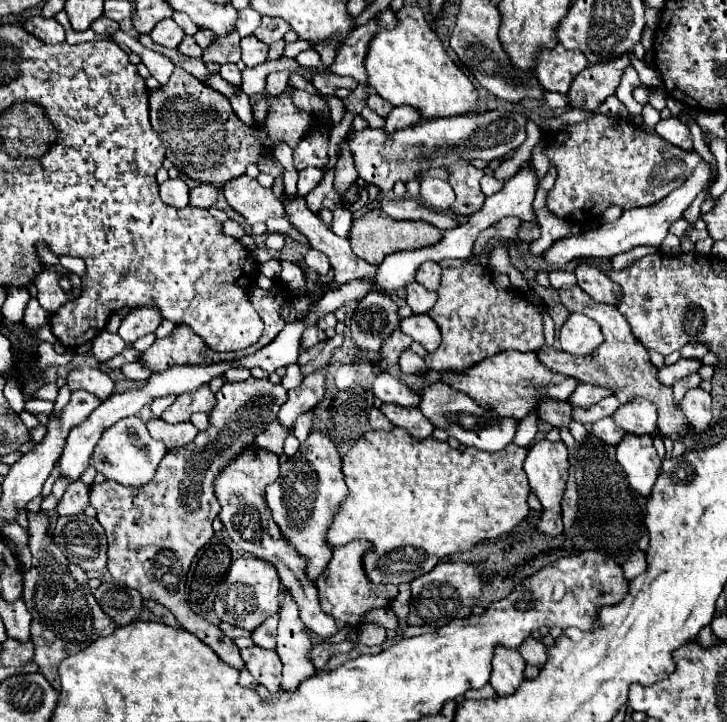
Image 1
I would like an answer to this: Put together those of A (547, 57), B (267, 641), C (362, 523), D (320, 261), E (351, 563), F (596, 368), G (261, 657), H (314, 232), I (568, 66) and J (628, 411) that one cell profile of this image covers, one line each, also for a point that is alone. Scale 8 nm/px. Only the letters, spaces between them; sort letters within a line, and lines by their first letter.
A I
B
C
D
E
F
G
H
J

